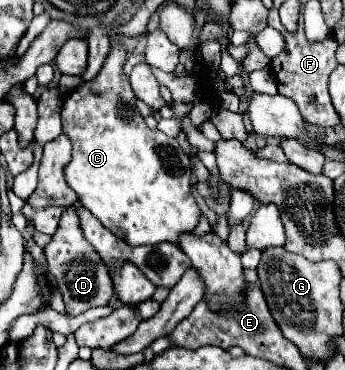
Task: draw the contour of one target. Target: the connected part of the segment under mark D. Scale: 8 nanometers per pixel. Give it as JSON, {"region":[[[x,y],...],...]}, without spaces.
{"region":[[[66,208],[60,220],[58,232],[52,236],[52,242],[44,248],[46,260],[48,260],[48,270],[58,282],[58,290],[64,296],[66,312],[68,314],[80,314],[86,312],[88,308],[94,306],[106,306],[114,294],[112,290],[112,280],[108,278],[108,270],[102,262],[102,258],[92,250],[92,246],[84,240],[82,230],[78,226],[78,216],[74,208]]]}

